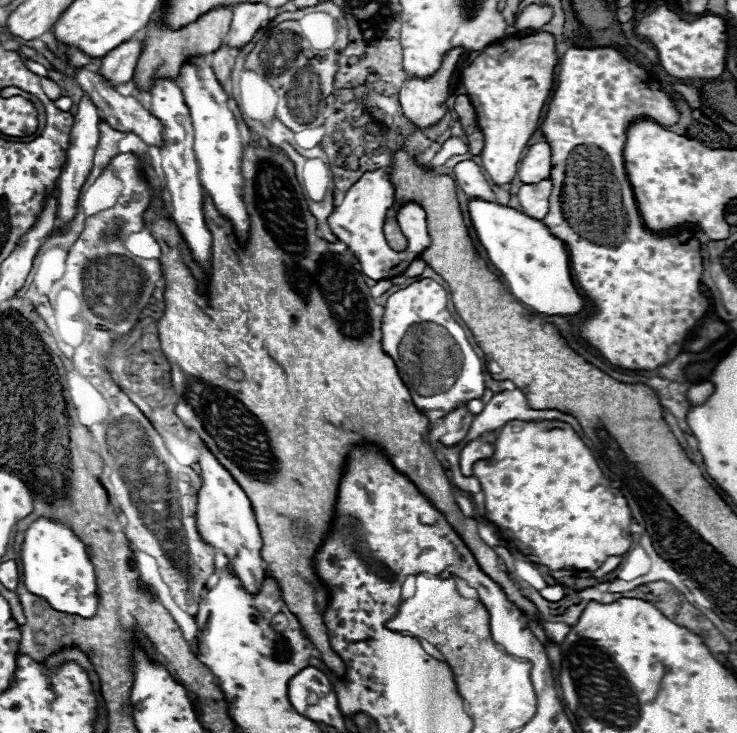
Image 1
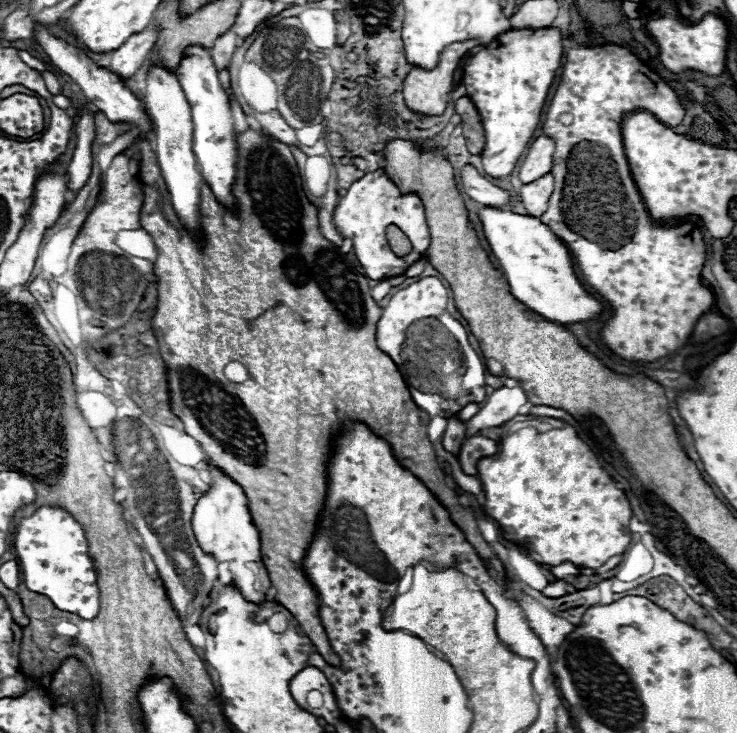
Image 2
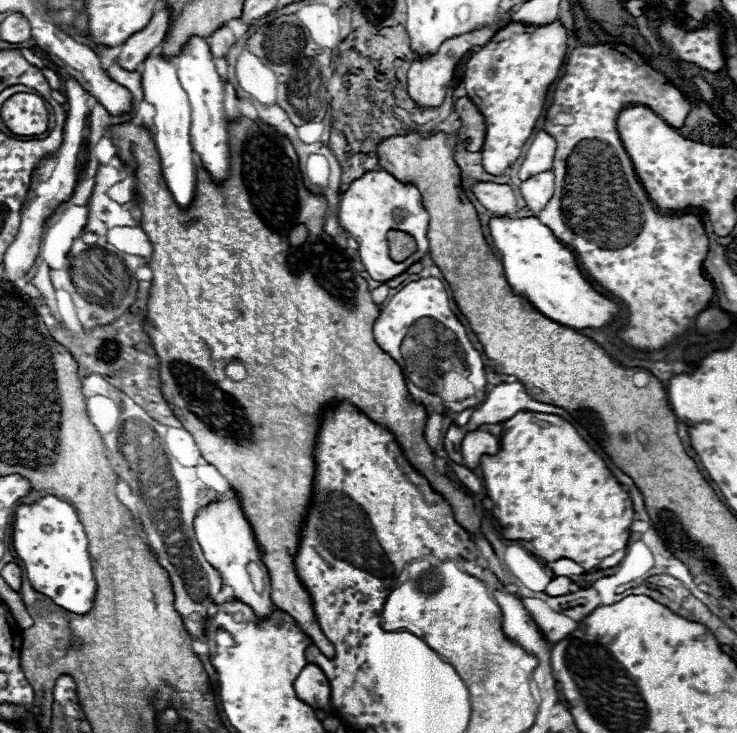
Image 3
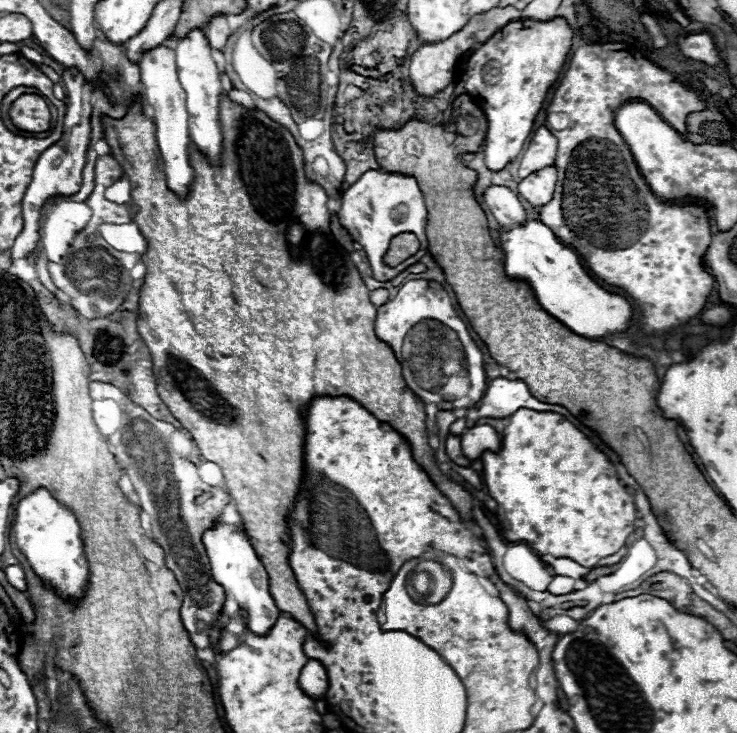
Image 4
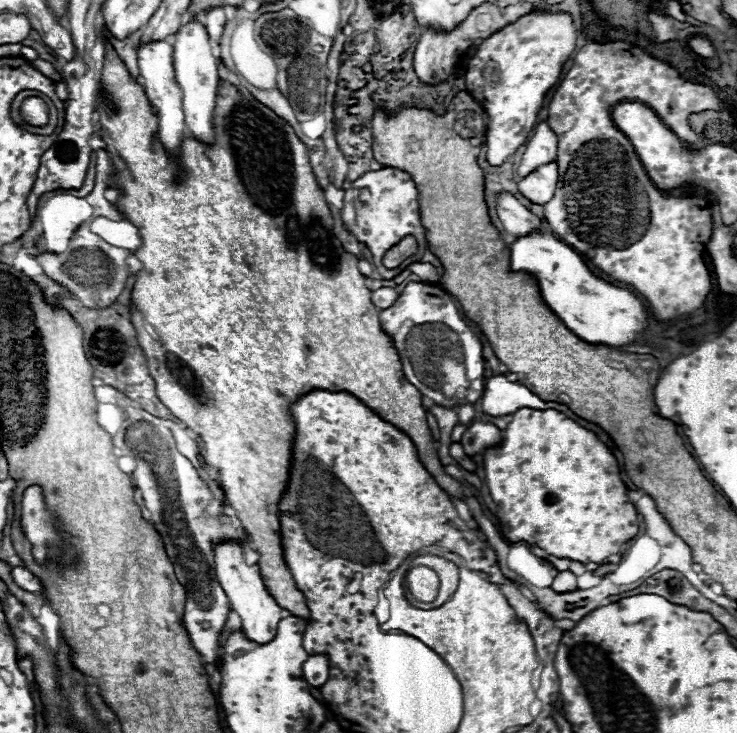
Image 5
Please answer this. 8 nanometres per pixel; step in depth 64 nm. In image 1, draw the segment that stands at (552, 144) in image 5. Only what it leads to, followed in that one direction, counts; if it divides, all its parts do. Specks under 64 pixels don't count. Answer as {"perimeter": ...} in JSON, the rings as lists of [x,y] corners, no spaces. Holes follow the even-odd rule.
{"perimeter":[[[538,142],[528,148],[528,152],[518,168],[518,178],[524,184],[536,184],[550,176],[550,168],[552,168],[550,146],[546,142]]]}

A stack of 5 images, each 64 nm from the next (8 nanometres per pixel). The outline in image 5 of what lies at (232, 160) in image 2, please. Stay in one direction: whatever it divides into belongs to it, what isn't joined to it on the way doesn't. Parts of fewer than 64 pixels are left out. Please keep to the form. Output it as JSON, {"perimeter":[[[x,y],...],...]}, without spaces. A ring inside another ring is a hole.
{"perimeter":[[[190,20],[186,24],[182,24],[182,28],[176,32],[174,38],[174,70],[176,70],[176,82],[180,84],[182,92],[184,92],[184,116],[186,116],[186,128],[188,132],[204,142],[204,144],[214,144],[214,108],[216,108],[216,92],[218,92],[218,64],[216,58],[212,56],[210,50],[210,40],[208,40],[208,32],[206,28],[196,22]]]}

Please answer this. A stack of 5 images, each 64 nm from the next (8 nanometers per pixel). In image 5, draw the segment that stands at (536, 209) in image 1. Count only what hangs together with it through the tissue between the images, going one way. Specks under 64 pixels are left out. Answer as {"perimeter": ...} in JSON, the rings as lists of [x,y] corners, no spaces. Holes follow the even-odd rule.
{"perimeter":[[[556,162],[544,164],[536,168],[532,174],[518,182],[518,192],[534,204],[546,204],[552,200],[558,182],[558,166]]]}

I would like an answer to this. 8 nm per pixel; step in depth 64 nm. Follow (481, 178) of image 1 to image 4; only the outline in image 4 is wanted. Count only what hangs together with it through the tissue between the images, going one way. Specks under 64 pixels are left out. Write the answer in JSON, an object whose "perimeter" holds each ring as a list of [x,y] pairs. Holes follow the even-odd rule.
{"perimeter":[[[490,186],[484,190],[482,198],[502,226],[514,226],[526,222],[526,212],[518,200],[518,194],[514,194],[510,188]]]}

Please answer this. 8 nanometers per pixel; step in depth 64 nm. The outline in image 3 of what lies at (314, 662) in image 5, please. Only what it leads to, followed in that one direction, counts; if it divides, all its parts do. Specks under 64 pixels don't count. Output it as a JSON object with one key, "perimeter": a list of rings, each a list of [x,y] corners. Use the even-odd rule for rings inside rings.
{"perimeter":[[[306,664],[294,680],[294,692],[304,700],[306,704],[316,704],[318,708],[324,710],[328,716],[332,714],[332,704],[330,704],[330,684],[324,672],[316,664]]]}

